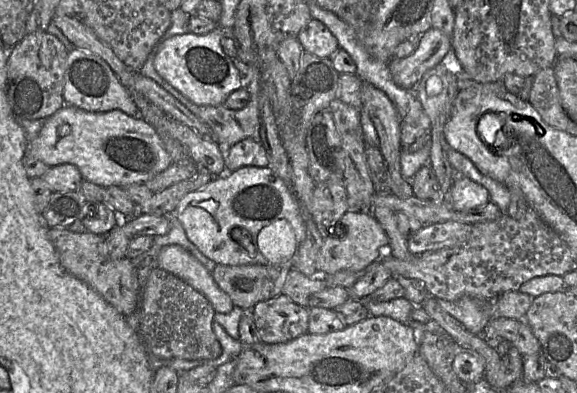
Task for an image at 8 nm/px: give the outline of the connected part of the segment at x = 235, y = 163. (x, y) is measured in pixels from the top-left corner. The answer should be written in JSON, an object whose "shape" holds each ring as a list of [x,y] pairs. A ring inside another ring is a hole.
{"shape":[[[246,138],[225,150],[225,166],[228,172],[242,167],[269,167],[269,159],[261,141]]]}

